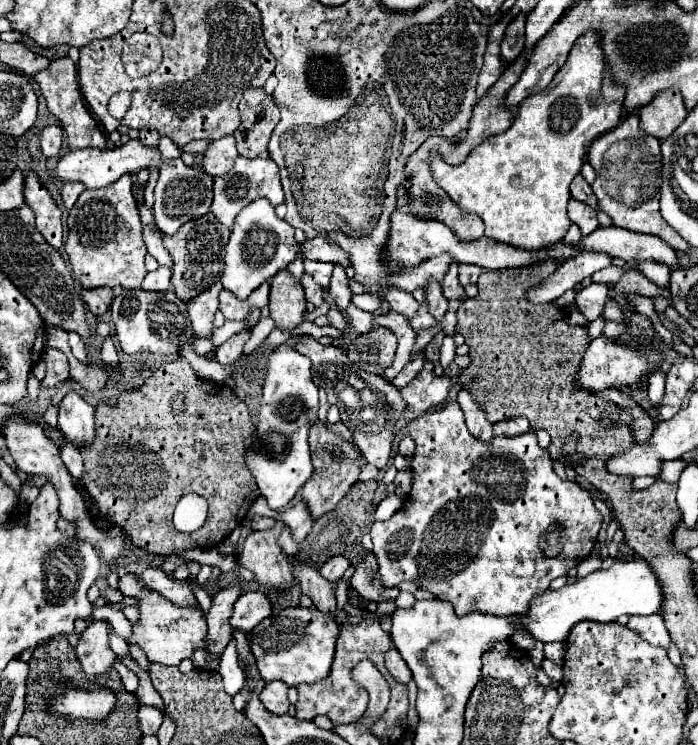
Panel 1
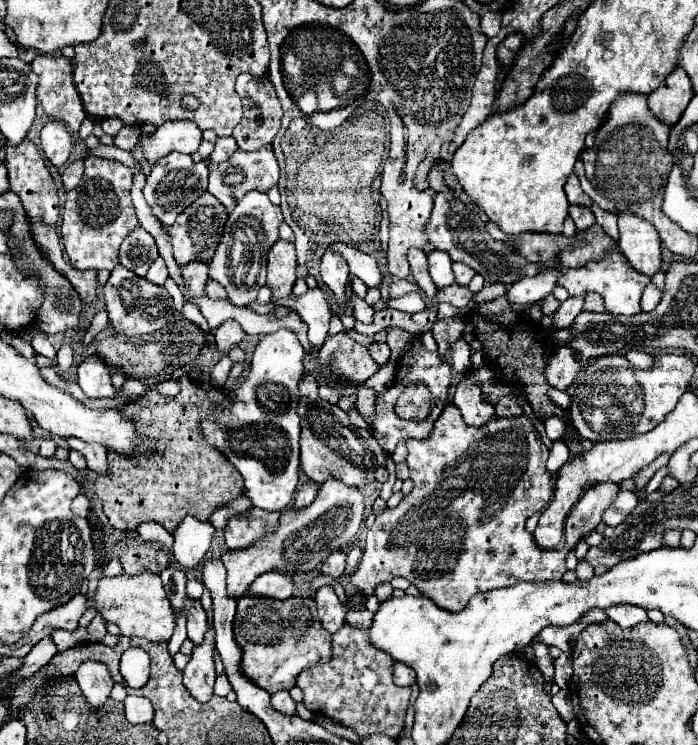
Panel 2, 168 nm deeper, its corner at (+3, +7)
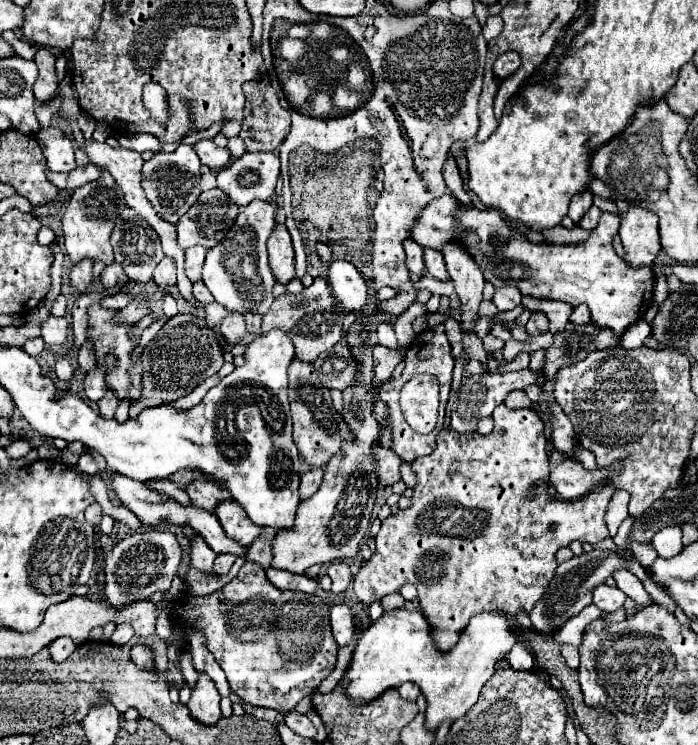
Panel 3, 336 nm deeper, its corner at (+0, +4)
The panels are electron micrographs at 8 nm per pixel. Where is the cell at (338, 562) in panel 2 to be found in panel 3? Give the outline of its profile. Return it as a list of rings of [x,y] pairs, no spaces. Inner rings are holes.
[[[332,561],[326,573],[332,579],[334,593],[342,593],[348,587],[348,583],[352,581],[352,571],[350,571],[350,565],[346,561]]]

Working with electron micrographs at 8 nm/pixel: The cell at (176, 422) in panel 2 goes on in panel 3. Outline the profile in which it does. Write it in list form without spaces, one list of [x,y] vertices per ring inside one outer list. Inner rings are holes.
[[[180,469],[180,471],[176,471],[174,475],[170,475],[168,479],[174,481],[174,483],[178,485],[178,489],[182,489],[182,491],[186,491],[186,487],[188,487],[192,481],[196,481],[196,479],[212,481],[212,483],[216,483],[218,487],[226,489],[226,483],[224,483],[224,481],[216,481],[216,479],[212,479],[210,475],[206,475],[206,473],[202,473],[202,471],[196,471],[196,469]]]

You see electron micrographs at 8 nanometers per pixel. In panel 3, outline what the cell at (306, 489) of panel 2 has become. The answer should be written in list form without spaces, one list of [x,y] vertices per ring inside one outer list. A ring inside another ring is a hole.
[[[310,469],[302,475],[302,479],[300,479],[300,499],[308,499],[310,495],[314,495],[320,489],[322,475],[324,475],[324,469]]]

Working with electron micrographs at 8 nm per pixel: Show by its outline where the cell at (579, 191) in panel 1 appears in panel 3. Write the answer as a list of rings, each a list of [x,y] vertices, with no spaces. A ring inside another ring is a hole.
[[[584,189],[584,191],[580,191],[580,193],[576,193],[574,197],[572,197],[572,201],[570,201],[570,209],[568,209],[568,217],[574,221],[574,223],[578,223],[580,221],[580,217],[592,207],[592,191],[588,191],[588,189]]]

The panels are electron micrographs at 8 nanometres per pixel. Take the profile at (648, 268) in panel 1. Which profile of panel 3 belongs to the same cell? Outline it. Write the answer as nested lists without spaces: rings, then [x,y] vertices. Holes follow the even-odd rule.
[[[630,207],[622,215],[620,239],[626,251],[624,261],[630,267],[650,267],[660,253],[658,217],[642,207]]]

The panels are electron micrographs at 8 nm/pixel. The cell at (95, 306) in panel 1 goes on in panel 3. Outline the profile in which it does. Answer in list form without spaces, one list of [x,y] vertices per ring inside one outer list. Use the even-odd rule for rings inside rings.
[[[84,259],[84,263],[78,263],[70,271],[70,283],[78,293],[86,293],[92,287],[92,261]]]

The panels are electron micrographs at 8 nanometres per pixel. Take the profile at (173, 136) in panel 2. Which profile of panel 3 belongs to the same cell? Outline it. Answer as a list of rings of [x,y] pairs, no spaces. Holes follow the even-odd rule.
[[[200,139],[200,141],[196,141],[192,147],[194,147],[194,151],[198,153],[200,161],[202,161],[204,165],[208,165],[212,171],[218,171],[218,169],[222,169],[224,165],[230,163],[228,151],[216,147],[212,139]]]

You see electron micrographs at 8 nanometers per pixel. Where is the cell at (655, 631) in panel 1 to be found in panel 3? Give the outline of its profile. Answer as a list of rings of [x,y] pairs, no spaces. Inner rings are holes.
[[[600,585],[594,591],[594,605],[604,609],[604,611],[618,611],[618,609],[622,609],[624,601],[626,601],[626,595],[618,587]]]

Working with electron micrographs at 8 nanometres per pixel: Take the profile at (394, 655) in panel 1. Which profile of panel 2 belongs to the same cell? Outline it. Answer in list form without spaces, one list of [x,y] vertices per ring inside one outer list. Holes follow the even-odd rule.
[[[397,662],[393,666],[393,680],[397,686],[413,686],[415,684],[415,672],[409,666]]]

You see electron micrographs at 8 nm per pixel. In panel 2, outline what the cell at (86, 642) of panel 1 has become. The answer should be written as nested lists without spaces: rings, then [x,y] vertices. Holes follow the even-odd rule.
[[[93,660],[83,662],[75,674],[75,680],[77,680],[87,704],[93,710],[101,710],[105,706],[105,702],[109,700],[109,694],[113,688],[113,680],[111,680],[105,664],[93,662]]]

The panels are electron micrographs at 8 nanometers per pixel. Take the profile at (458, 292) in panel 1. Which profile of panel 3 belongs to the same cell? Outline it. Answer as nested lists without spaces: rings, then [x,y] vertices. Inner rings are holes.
[[[424,249],[424,263],[426,263],[426,269],[432,277],[440,279],[440,281],[448,281],[450,275],[446,271],[446,263],[444,263],[444,257],[440,251],[432,251],[432,249]]]

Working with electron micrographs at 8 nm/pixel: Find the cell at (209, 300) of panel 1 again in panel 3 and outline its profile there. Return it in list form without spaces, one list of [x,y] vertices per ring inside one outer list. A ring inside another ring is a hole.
[[[192,247],[192,249],[186,251],[186,275],[194,283],[200,281],[200,271],[202,271],[204,255],[206,255],[204,247]]]

